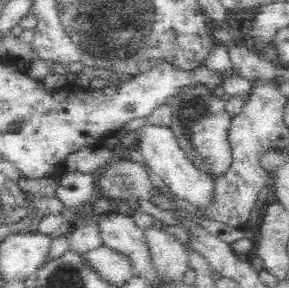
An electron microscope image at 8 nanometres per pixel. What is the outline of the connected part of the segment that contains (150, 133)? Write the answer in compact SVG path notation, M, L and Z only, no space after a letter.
M144 123L142 127L138 125L138 129L131 135L136 139L134 145L138 146L138 151L142 154L144 162L164 182L165 191L168 194L186 200L194 206L208 203L213 189L212 176L196 168L196 165L187 158L187 153L180 148L178 139L170 127Z

